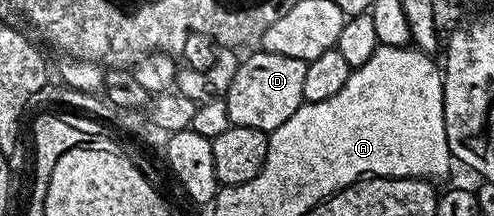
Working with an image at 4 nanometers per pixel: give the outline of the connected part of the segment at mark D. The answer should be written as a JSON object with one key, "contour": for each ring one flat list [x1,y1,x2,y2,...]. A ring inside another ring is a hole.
{"contour":[[256,50,239,65,225,97,229,118,237,126,249,126,265,133,276,132,305,103,305,70,307,61,285,58,285,54]]}

